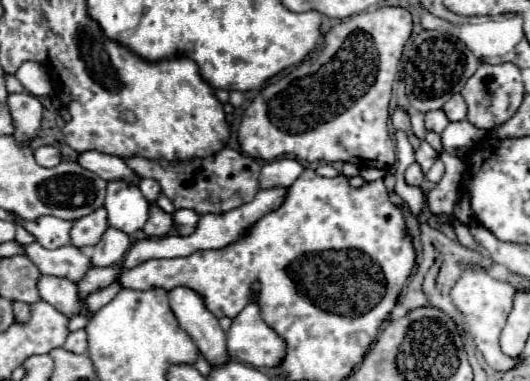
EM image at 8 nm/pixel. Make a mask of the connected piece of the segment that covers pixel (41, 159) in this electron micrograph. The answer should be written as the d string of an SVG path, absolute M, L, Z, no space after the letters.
M43 145L43 147L35 149L35 161L41 167L55 167L55 165L61 163L61 153L53 145Z

